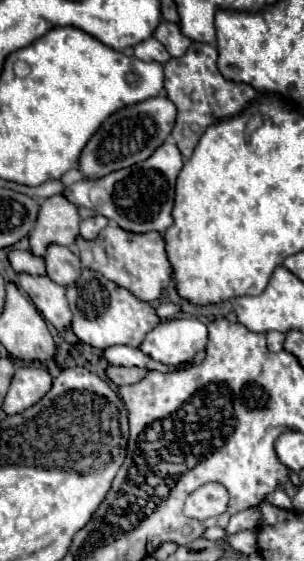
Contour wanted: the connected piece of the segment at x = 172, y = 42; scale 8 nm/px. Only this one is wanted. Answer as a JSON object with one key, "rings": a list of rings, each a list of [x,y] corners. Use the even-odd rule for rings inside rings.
{"rings":[[[166,20],[156,28],[154,38],[160,40],[166,46],[166,50],[170,52],[170,56],[174,56],[174,58],[184,56],[184,50],[188,50],[188,46],[192,44],[192,40],[182,34],[178,24],[172,24]]]}

